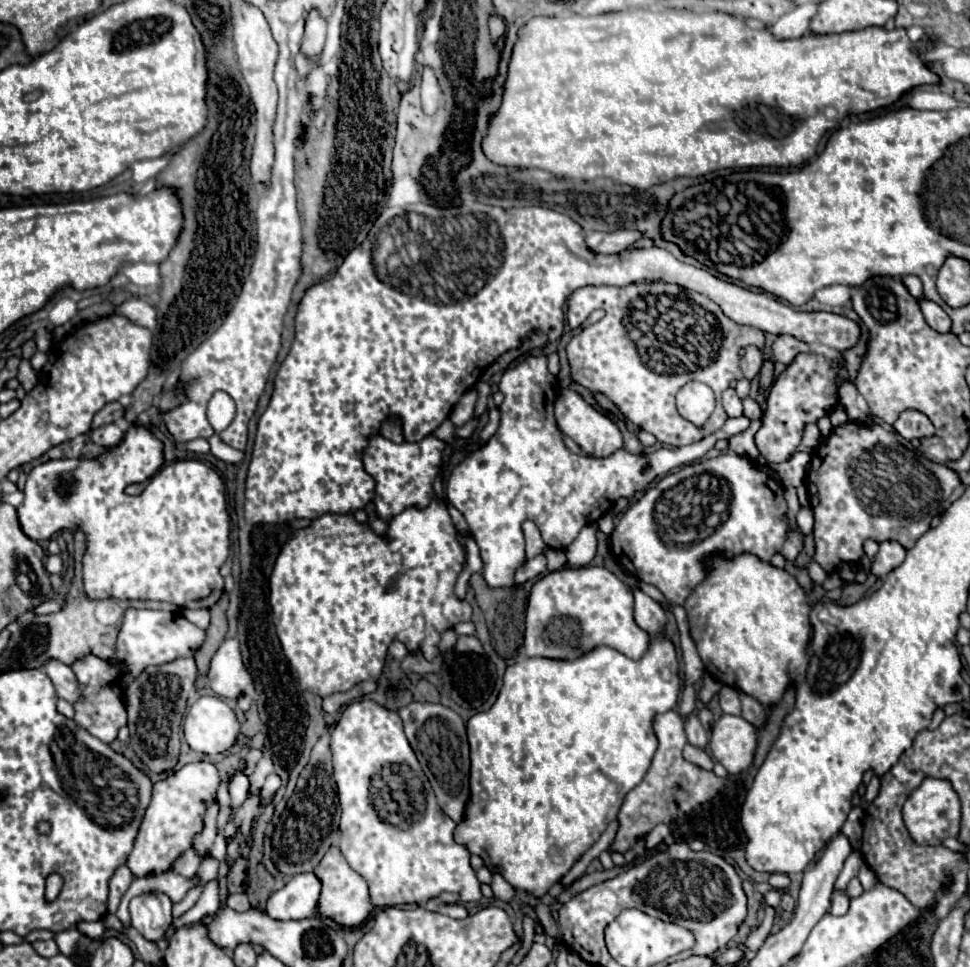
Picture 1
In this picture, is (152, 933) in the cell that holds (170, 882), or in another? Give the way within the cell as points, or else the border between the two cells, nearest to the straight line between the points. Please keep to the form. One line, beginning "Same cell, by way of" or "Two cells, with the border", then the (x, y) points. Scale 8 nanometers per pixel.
Two cells, with the border (132, 899), (138, 897), (139, 895), (144, 895), (147, 893), (162, 893), (167, 895), (167, 897), (170, 897), (170, 900), (174, 904)

